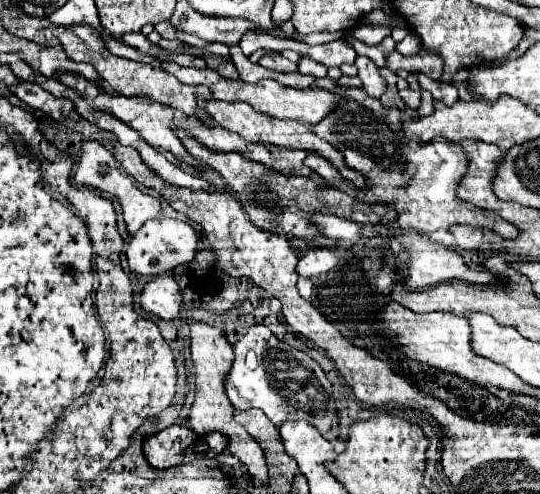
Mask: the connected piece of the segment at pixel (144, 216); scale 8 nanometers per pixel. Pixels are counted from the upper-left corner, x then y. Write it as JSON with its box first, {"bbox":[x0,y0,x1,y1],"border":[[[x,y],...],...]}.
{"bbox":[74,141,162,233],"border":[[[82,141],[80,143],[80,161],[78,161],[78,169],[76,169],[76,175],[74,175],[74,181],[78,185],[84,185],[84,187],[90,187],[90,189],[98,189],[110,197],[116,197],[118,203],[122,205],[124,209],[124,221],[126,221],[126,227],[130,233],[136,233],[144,221],[152,219],[152,217],[160,217],[162,211],[160,211],[160,201],[150,197],[150,195],[144,195],[136,183],[132,183],[132,179],[128,175],[122,175],[120,171],[120,165],[118,161],[114,159],[112,153],[108,153],[104,149],[104,145],[100,145],[98,141]]]}

